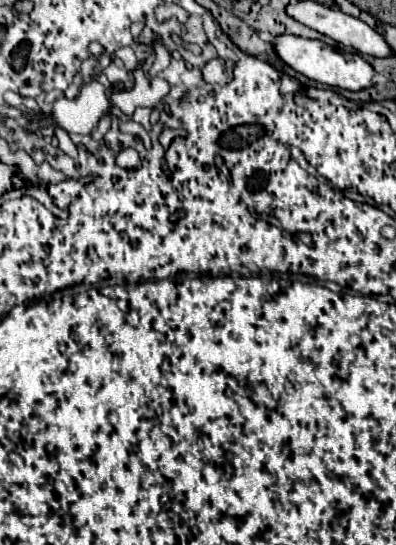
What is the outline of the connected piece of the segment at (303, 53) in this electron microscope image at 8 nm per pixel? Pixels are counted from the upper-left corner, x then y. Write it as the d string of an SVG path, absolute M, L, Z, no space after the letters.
M294 34L274 36L272 46L284 64L288 64L292 70L300 72L302 76L306 76L310 80L316 80L320 84L334 86L334 88L346 88L346 90L362 90L362 88L372 86L374 70L358 54L350 54L350 52L344 52L340 48L336 50L336 48L328 46L326 42L310 40L310 38L298 38Z

